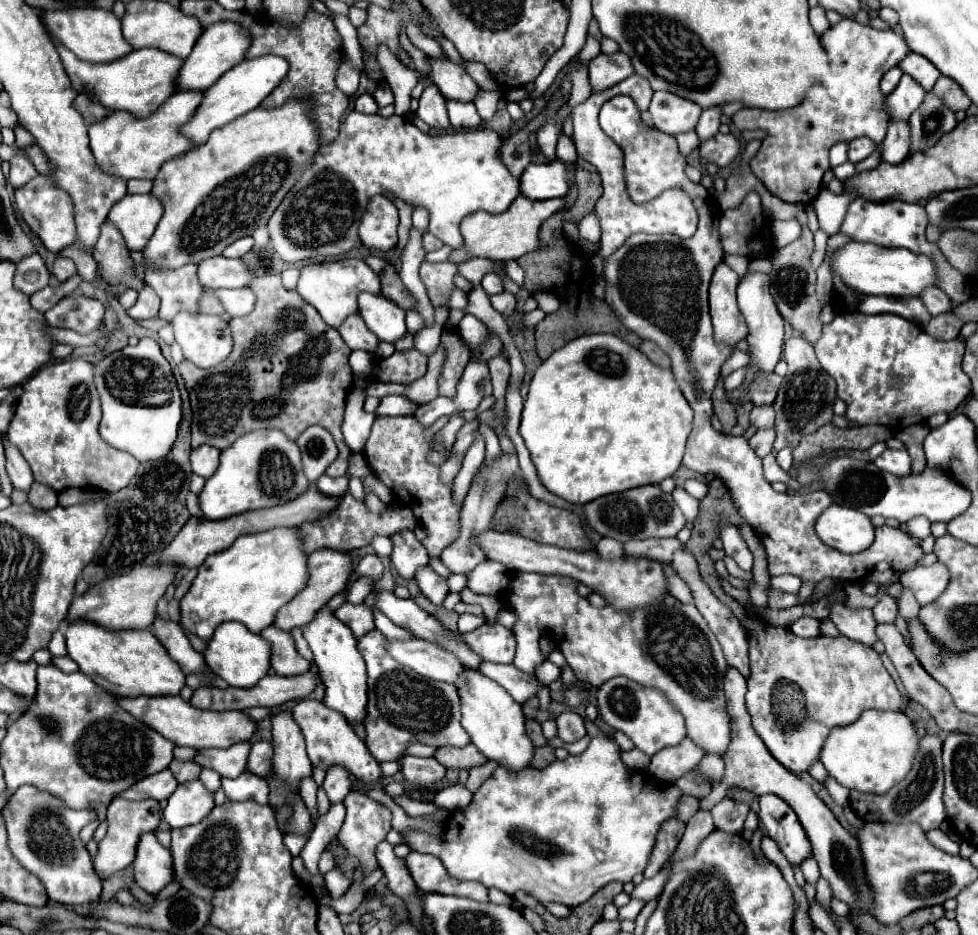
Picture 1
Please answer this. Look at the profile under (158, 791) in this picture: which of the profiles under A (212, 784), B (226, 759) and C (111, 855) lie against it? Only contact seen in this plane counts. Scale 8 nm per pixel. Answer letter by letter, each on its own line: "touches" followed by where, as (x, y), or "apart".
A: apart
B: apart
C: touches (140, 799)

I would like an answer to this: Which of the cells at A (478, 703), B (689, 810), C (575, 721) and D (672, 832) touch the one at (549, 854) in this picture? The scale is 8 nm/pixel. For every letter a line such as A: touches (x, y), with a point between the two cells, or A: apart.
A: touches (512, 769)
B: touches (676, 805)
C: touches (585, 726)
D: touches (655, 840)

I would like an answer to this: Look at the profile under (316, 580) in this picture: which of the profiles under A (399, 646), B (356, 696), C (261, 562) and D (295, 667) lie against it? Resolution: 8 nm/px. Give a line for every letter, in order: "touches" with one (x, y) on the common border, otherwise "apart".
A: apart
B: touches (314, 615)
C: touches (296, 593)
D: touches (281, 628)

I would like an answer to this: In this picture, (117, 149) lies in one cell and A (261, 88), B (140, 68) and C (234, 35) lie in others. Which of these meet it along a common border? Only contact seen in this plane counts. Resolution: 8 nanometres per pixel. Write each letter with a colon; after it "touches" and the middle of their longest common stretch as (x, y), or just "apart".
A: touches (189, 121)
B: touches (150, 113)
C: touches (191, 89)

